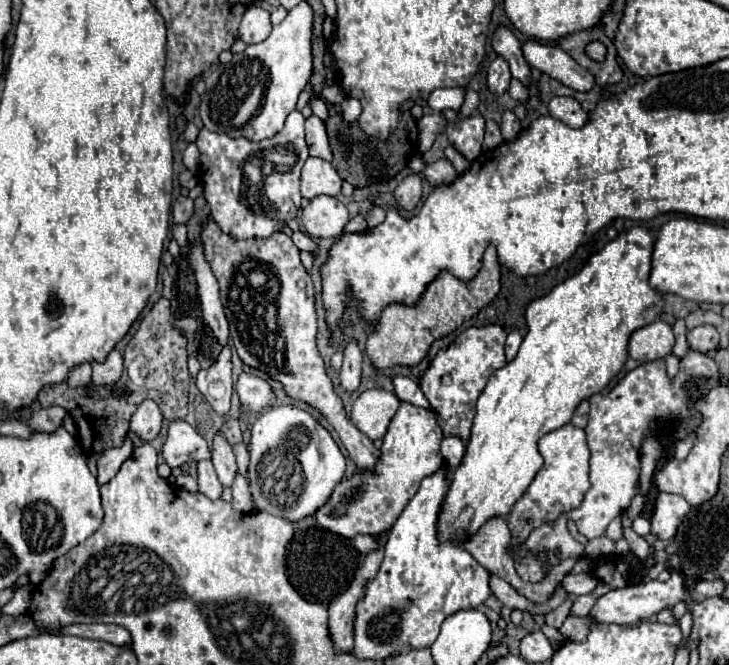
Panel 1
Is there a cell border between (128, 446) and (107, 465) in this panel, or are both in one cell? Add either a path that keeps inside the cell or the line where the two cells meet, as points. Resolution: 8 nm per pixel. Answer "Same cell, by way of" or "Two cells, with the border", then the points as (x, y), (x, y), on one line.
Same cell, by way of (117, 458)

